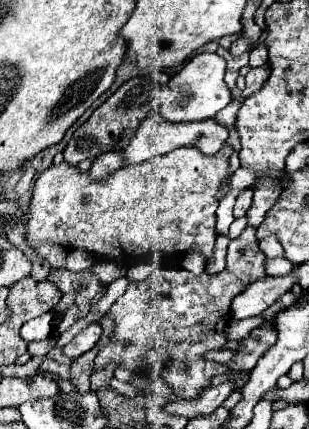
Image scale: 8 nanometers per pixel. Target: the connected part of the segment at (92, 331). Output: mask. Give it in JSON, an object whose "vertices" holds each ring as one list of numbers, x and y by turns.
{"vertices":[[91,323,89,327,85,327,71,343,67,343,63,347,63,353,71,359,77,359,79,355,83,355,85,351,89,351,101,337,101,325,99,323]]}

